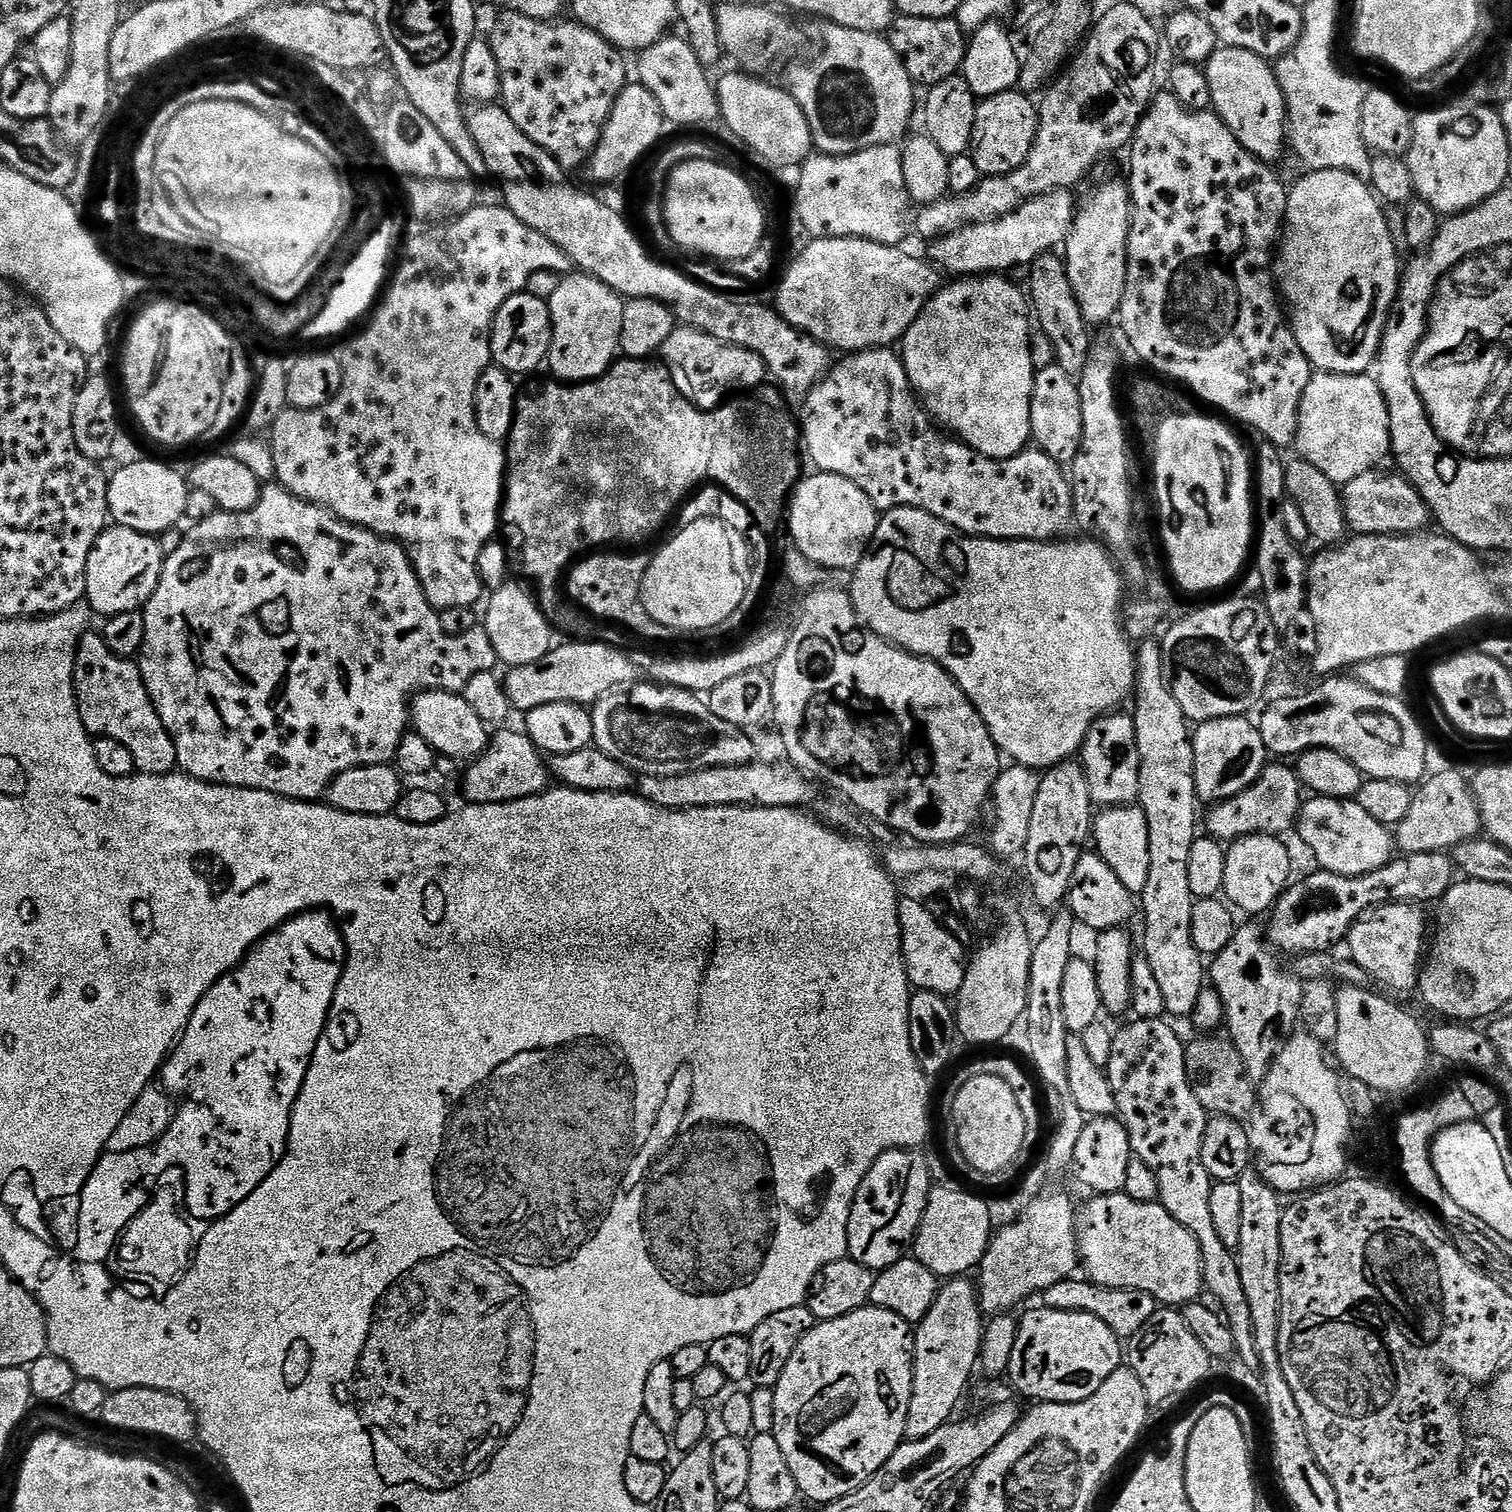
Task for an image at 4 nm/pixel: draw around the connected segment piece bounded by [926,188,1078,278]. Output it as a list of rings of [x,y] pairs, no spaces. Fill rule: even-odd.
[[[1059,188],[1041,196],[1030,198],[1020,204],[1010,214],[1000,216],[997,220],[983,220],[977,224],[967,224],[958,230],[948,232],[944,236],[937,236],[926,253],[927,259],[937,268],[948,272],[952,278],[971,278],[989,274],[1008,274],[1011,268],[1027,269],[1040,256],[1047,256],[1057,251],[1056,247],[1063,245],[1072,235],[1072,223],[1076,221],[1078,200],[1072,197],[1073,193],[1066,188]]]

